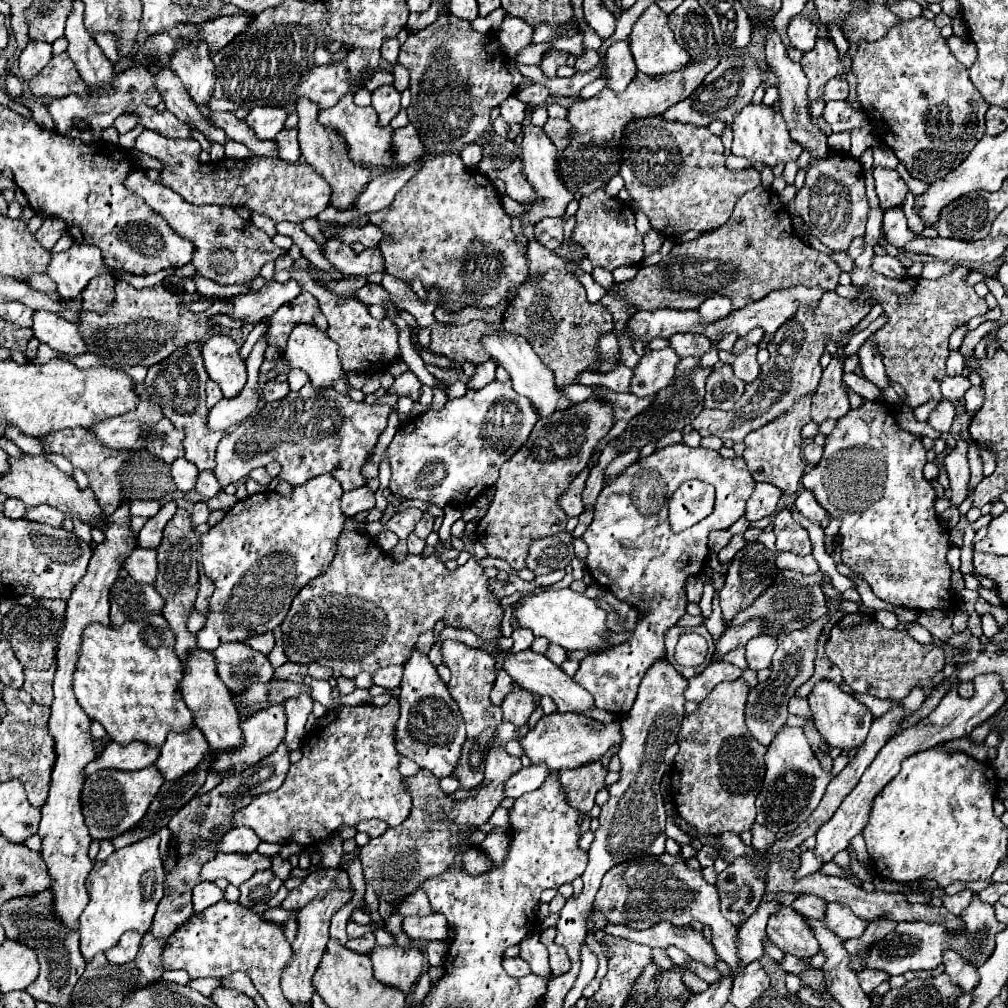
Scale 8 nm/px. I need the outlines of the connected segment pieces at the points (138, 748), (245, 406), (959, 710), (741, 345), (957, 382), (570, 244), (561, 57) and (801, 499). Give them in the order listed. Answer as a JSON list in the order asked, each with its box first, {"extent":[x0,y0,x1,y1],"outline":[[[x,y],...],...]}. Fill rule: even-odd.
[{"extent":[85,741,161,775],"outline":[[[111,741],[103,755],[93,759],[87,767],[85,767],[85,775],[95,773],[99,769],[123,769],[123,771],[137,771],[143,767],[149,767],[157,761],[157,755],[161,753],[161,749],[157,747],[149,747],[145,743],[131,743],[131,745],[119,745],[115,741]]]},{"extent":[207,333,267,431],"outline":[[[267,333],[255,343],[247,359],[247,385],[233,399],[221,399],[209,411],[207,425],[213,431],[229,431],[239,425],[243,419],[251,417],[261,395],[259,395],[259,367],[263,363],[263,353],[267,349]]]},{"extent":[795,673,1007,879],"outline":[[[987,673],[987,675],[979,675],[975,681],[975,695],[971,699],[961,699],[955,691],[955,687],[941,699],[939,707],[935,711],[931,711],[929,717],[921,719],[917,725],[913,727],[907,727],[903,729],[901,733],[897,733],[881,751],[879,755],[875,757],[875,761],[871,763],[871,767],[867,767],[867,771],[863,773],[861,781],[857,783],[857,787],[853,789],[853,793],[849,793],[845,797],[845,801],[841,803],[841,807],[837,809],[837,813],[825,823],[825,827],[821,827],[817,831],[817,845],[815,849],[811,851],[803,851],[801,853],[801,865],[799,869],[795,871],[795,879],[803,879],[811,873],[817,873],[825,863],[829,863],[839,851],[845,851],[849,841],[861,833],[861,829],[865,827],[865,821],[869,819],[869,811],[871,811],[871,803],[873,799],[877,797],[877,793],[899,773],[901,769],[901,761],[919,753],[919,751],[925,751],[925,749],[931,749],[943,741],[951,741],[951,739],[959,739],[959,737],[969,737],[969,733],[981,725],[983,721],[987,721],[991,715],[995,715],[1001,705],[1005,703],[1007,695],[1003,693],[1001,689],[1001,677],[999,675],[993,675],[993,673]]]},{"extent":[735,327,764,353],"outline":[[[760,327],[751,330],[745,337],[739,337],[735,343],[735,351],[741,353],[745,347],[758,344],[764,336],[764,331]]]},{"extent":[941,375,971,401],"outline":[[[961,375],[945,377],[941,383],[941,393],[943,393],[943,399],[947,399],[947,401],[959,401],[969,387],[971,387],[971,383],[967,377],[961,377]]]},{"extent":[553,237,585,265],"outline":[[[573,237],[567,239],[567,245],[565,245],[565,241],[563,241],[557,249],[553,249],[553,253],[555,253],[559,259],[567,259],[569,263],[575,263],[575,265],[579,265],[579,263],[585,259],[583,247],[581,247],[579,243],[575,243]]]},{"extent":[541,49,567,77],"outline":[[[549,49],[545,55],[543,55],[543,59],[541,59],[541,69],[543,69],[543,73],[547,75],[547,77],[555,77],[555,71],[557,71],[557,67],[561,67],[561,65],[565,65],[565,61],[567,61],[567,53],[563,53],[563,51],[557,51],[557,49]]]},{"extent":[795,489,829,523],"outline":[[[803,489],[803,491],[797,495],[795,507],[797,507],[797,511],[799,511],[803,517],[813,519],[813,521],[817,521],[817,523],[821,523],[823,519],[829,519],[829,515],[821,509],[821,505],[815,501],[815,497],[811,495],[811,491],[807,491],[807,489]]]}]

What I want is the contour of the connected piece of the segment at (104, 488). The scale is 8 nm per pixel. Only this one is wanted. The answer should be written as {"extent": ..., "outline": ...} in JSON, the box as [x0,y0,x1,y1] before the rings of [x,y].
{"extent":[41,429,129,513],"outline":[[[67,429],[67,431],[57,431],[41,439],[45,451],[51,449],[51,453],[59,453],[71,461],[73,467],[79,467],[87,473],[89,477],[89,487],[93,489],[99,505],[103,507],[105,513],[117,511],[121,499],[123,499],[123,489],[119,485],[119,471],[129,457],[129,451],[115,451],[109,447],[103,447],[87,429]]]}

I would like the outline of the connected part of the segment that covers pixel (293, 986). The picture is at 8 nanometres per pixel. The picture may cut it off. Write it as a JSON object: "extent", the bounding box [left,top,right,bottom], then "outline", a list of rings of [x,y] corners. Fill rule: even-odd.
{"extent":[281,887,355,1005],"outline":[[[331,887],[329,895],[321,897],[321,899],[313,899],[313,903],[307,903],[305,907],[301,907],[301,911],[297,913],[297,923],[299,923],[299,929],[297,929],[297,937],[295,941],[291,943],[293,945],[293,959],[287,963],[287,967],[283,969],[281,973],[281,989],[285,993],[285,997],[295,1005],[295,1003],[311,1003],[311,997],[315,993],[313,985],[311,985],[311,977],[323,957],[323,951],[325,951],[325,945],[329,941],[329,923],[331,923],[331,917],[347,903],[351,901],[355,889],[353,887],[347,887],[347,889],[341,889],[341,887]]]}

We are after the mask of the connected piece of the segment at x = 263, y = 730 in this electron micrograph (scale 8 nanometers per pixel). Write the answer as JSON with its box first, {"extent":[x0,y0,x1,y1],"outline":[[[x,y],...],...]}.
{"extent":[213,705,285,775],"outline":[[[273,705],[267,711],[259,711],[241,723],[245,745],[229,751],[217,753],[213,761],[213,771],[229,769],[229,775],[235,775],[249,765],[271,755],[285,737],[285,707]]]}

